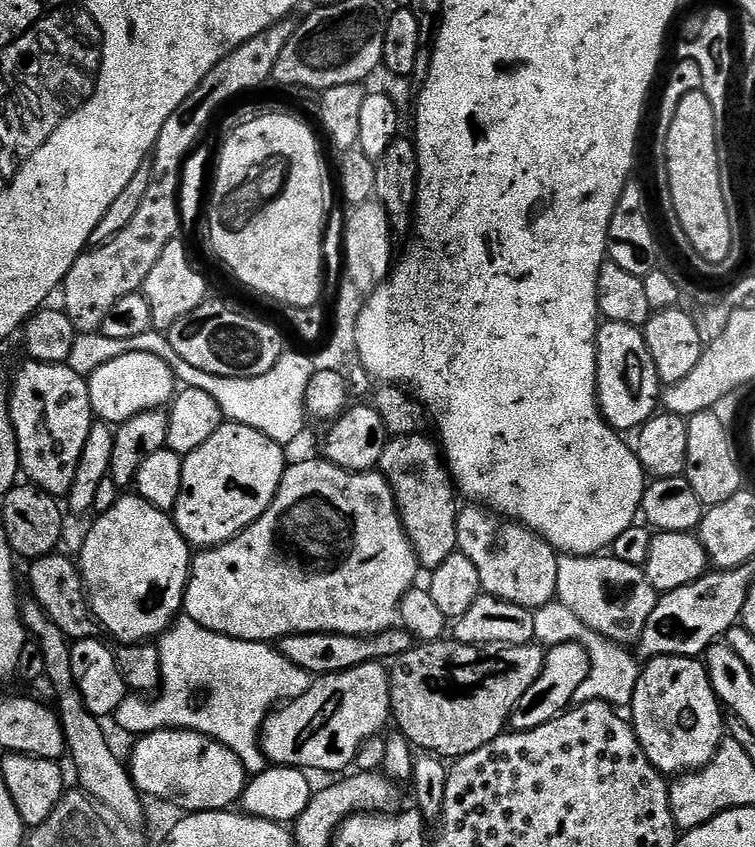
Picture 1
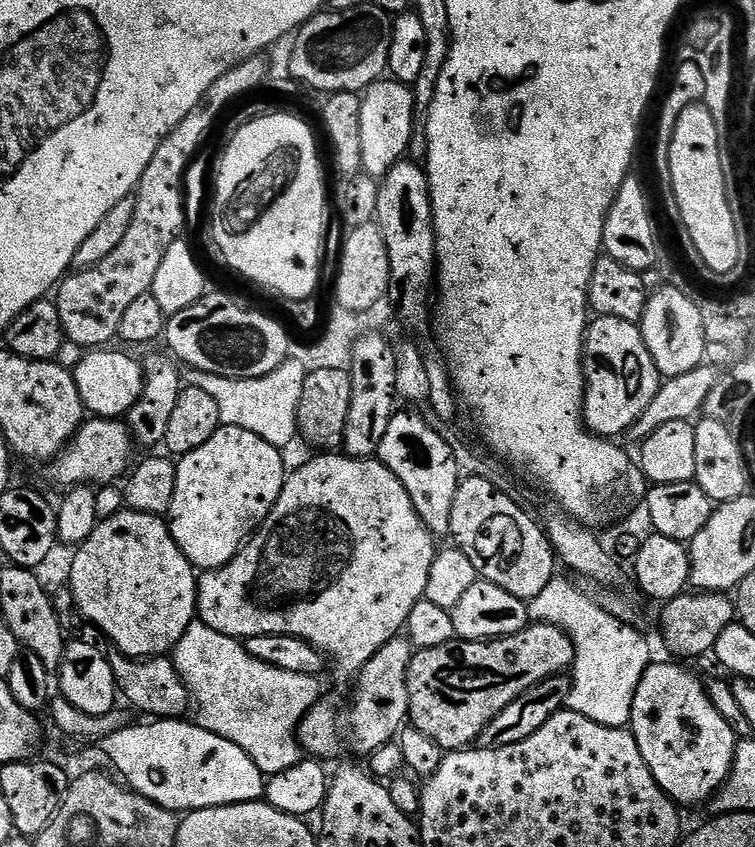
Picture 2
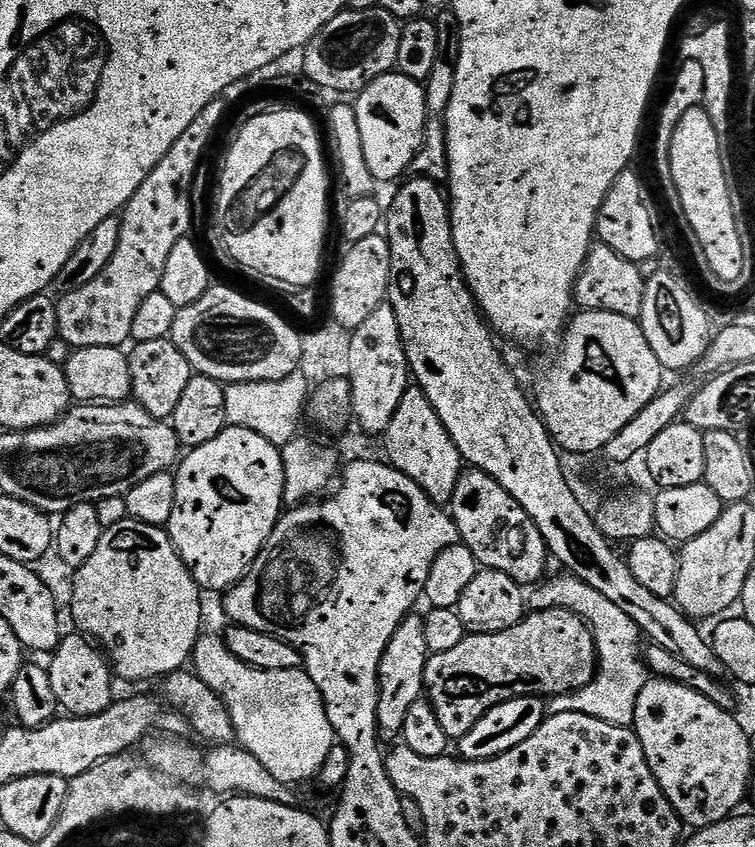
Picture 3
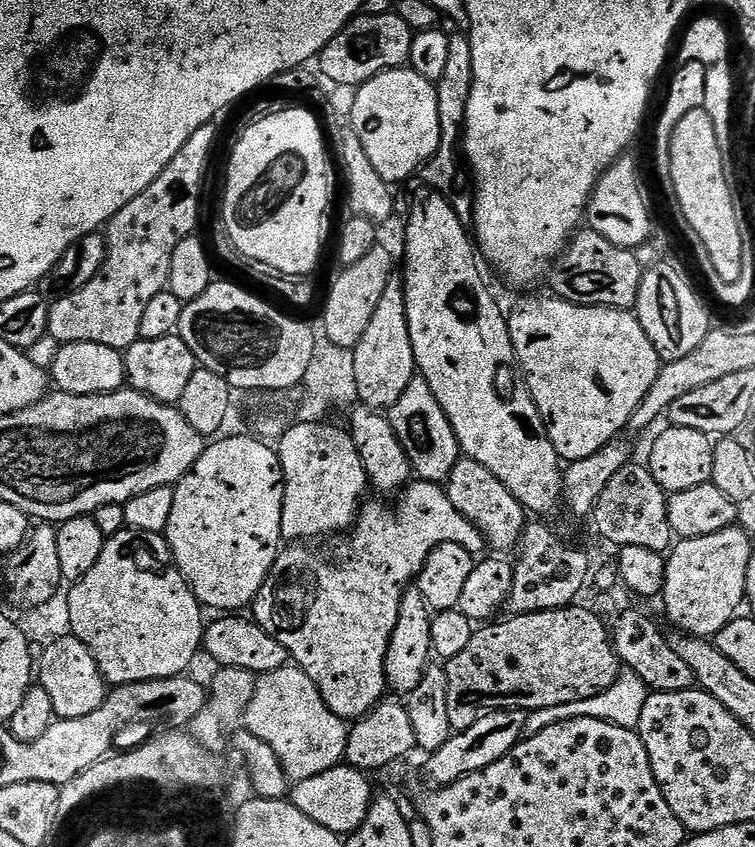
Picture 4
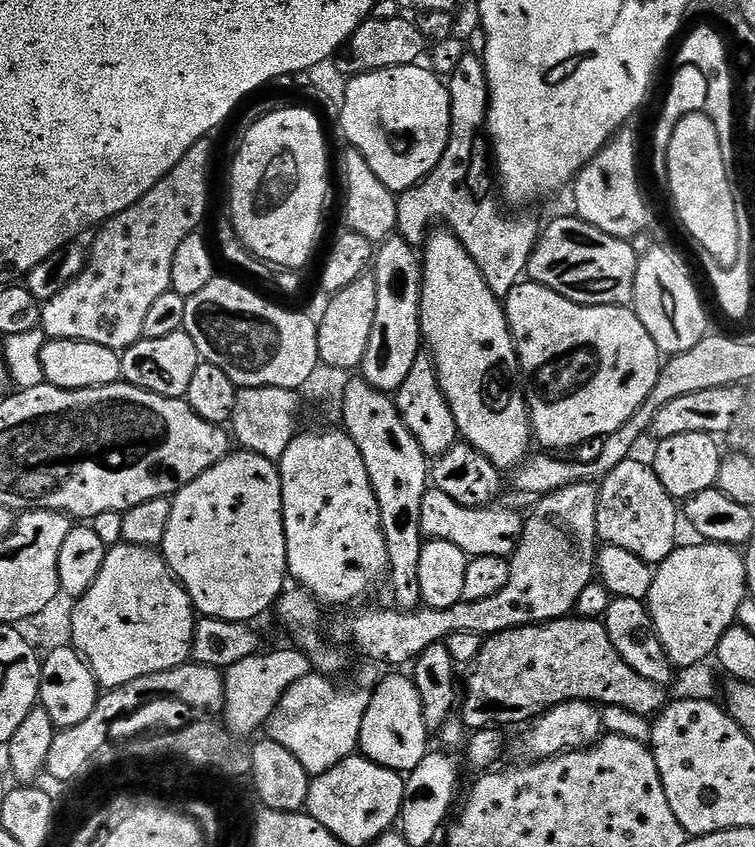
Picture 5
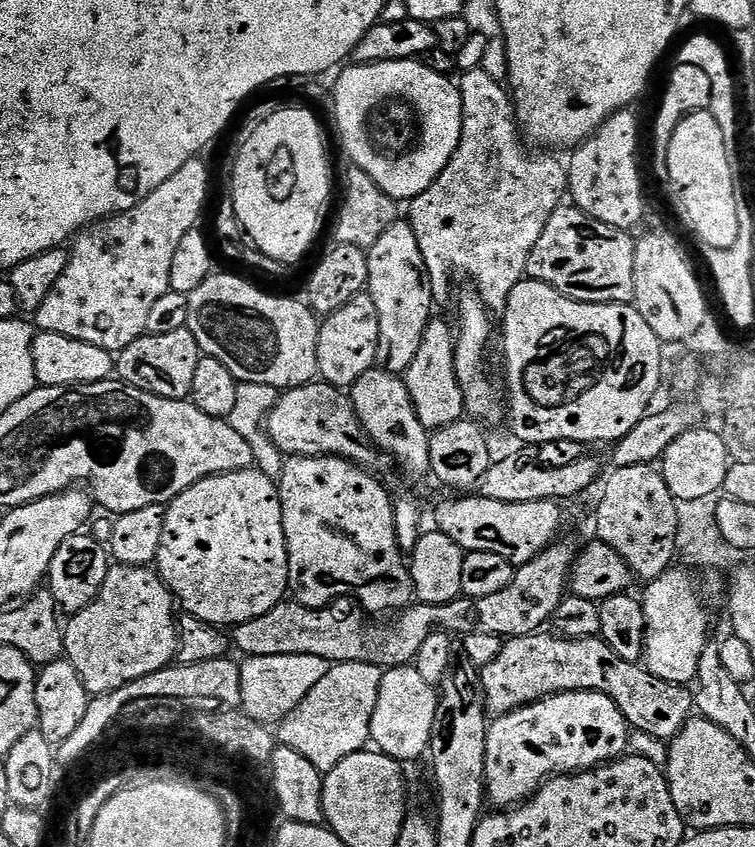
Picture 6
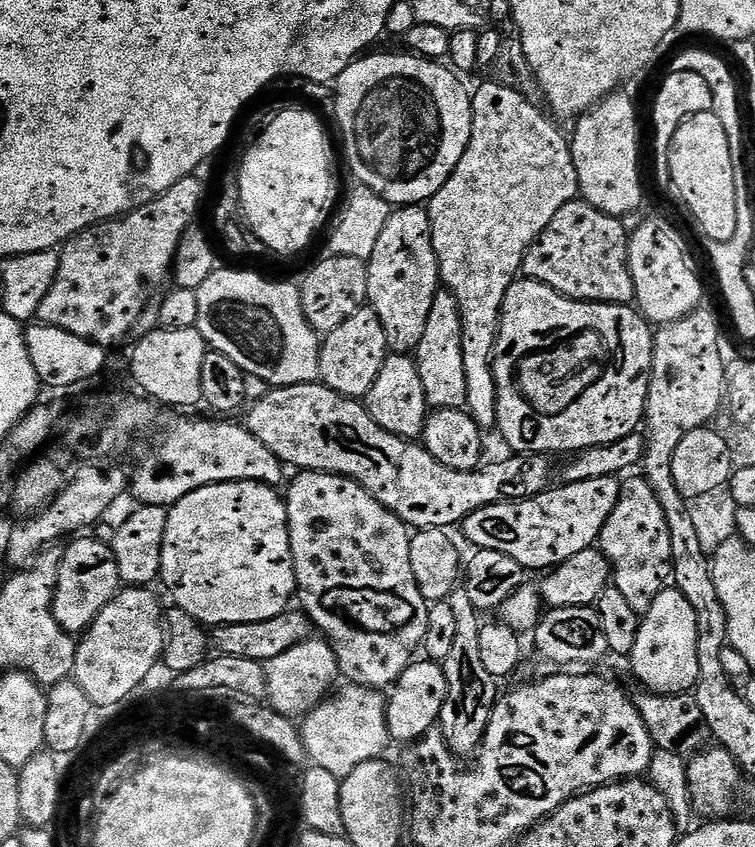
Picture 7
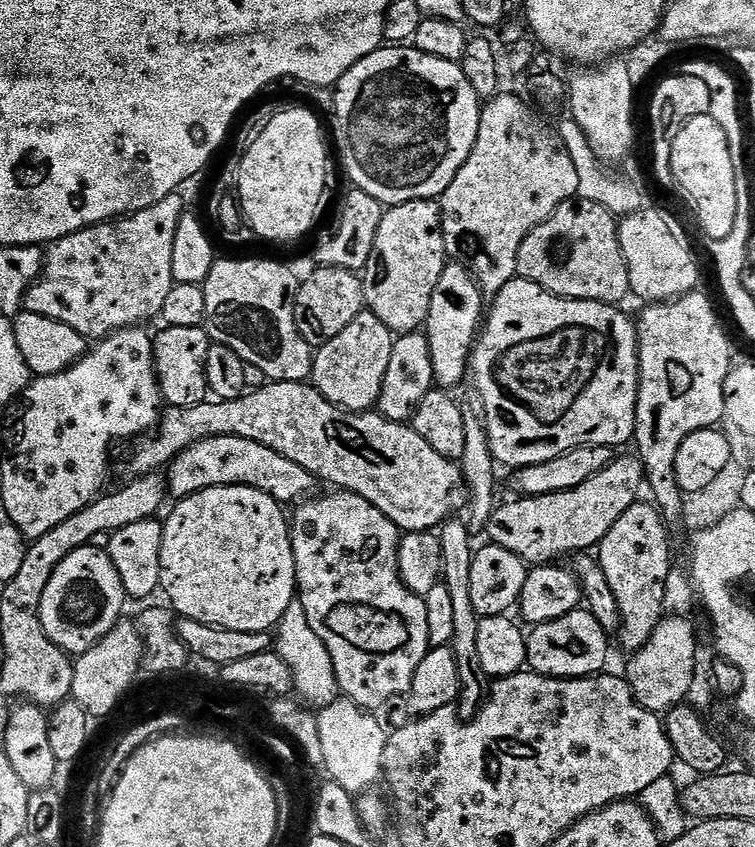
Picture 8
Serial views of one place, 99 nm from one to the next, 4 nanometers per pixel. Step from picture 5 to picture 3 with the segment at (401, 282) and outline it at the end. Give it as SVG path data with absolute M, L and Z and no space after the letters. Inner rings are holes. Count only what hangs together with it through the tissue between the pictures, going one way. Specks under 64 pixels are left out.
M385 302L352 332L350 342L350 374L348 381L352 384L353 417L355 423L364 420L359 428L364 433L368 428L380 428L383 432L390 426L390 418L402 402L402 394L410 386L408 359L398 330L398 318L394 318L391 304Z

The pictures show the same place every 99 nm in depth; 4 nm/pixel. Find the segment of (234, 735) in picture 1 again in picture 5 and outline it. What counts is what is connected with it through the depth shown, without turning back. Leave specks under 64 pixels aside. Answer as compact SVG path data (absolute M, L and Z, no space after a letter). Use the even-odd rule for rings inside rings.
M310 674L282 694L272 717L266 725L267 735L278 746L286 746L298 762L308 771L309 777L326 773L359 749L359 731L362 730L362 718L370 705L373 689L356 684L353 688L343 688L340 684L331 684L324 674Z

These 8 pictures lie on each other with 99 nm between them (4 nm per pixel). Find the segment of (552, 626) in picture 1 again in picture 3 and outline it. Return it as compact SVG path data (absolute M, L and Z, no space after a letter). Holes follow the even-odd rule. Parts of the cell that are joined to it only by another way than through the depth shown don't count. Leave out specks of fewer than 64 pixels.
M563 575L535 585L527 597L527 607L533 612L544 612L547 608L569 608L574 614L587 620L592 637L596 639L598 667L596 677L585 688L551 697L547 701L548 711L586 714L614 726L632 728L638 694L642 694L642 686L646 686L650 678L648 666L642 659L641 646L639 648L640 640L642 641L640 628L630 618L630 614L625 614L621 608L614 606L610 598L598 594L594 586L586 586L586 582L582 582L577 576Z

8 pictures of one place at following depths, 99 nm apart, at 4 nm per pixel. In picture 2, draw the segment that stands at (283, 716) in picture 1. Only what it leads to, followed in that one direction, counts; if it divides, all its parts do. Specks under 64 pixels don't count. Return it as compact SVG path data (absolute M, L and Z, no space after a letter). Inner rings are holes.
M406 638L386 642L355 677L352 708L325 695L300 719L298 739L301 749L312 758L340 756L348 751L368 758L374 750L393 743L408 720L408 667L413 655L412 644Z

